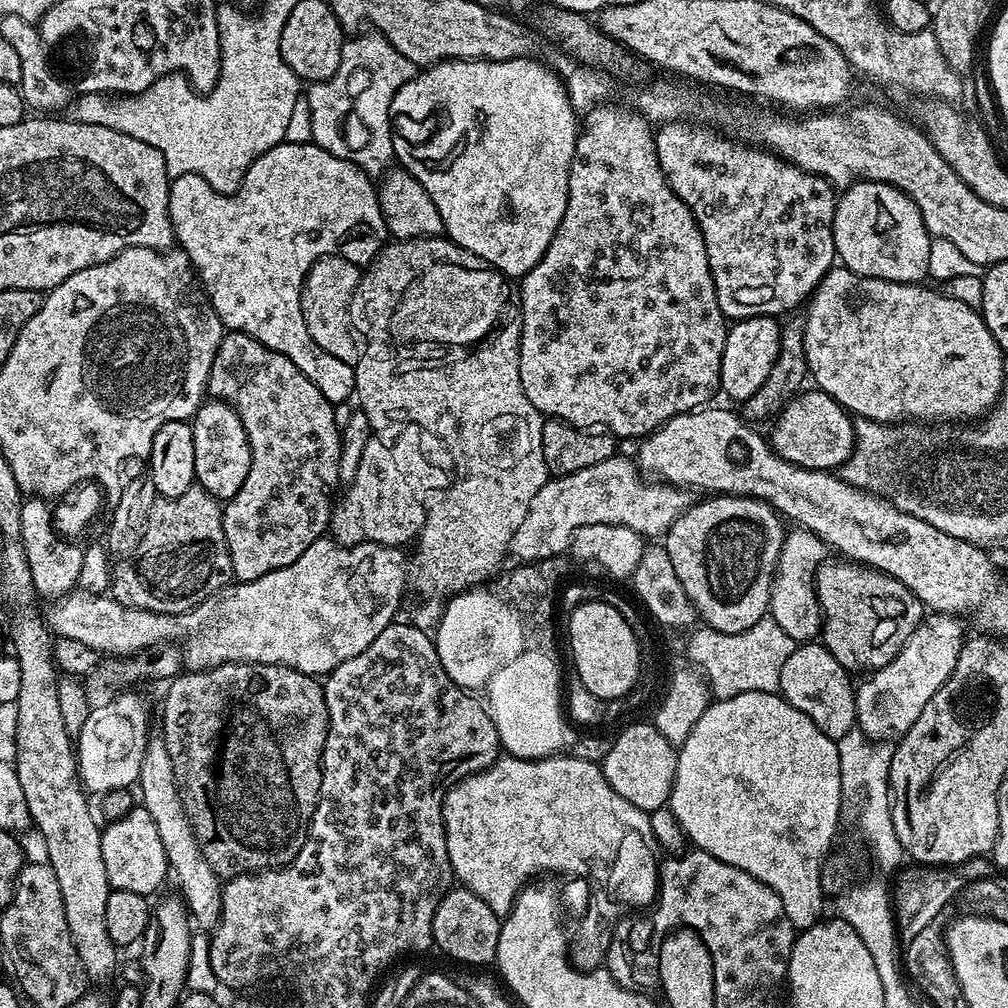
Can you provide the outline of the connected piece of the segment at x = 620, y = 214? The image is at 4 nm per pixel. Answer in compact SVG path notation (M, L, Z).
M597 106L587 113L583 121L583 131L576 137L576 149L570 170L570 190L566 202L566 214L538 266L534 266L525 276L519 277L518 295L522 310L522 334L520 335L520 377L526 398L545 417L563 420L575 428L585 430L607 430L617 438L651 436L667 420L684 412L697 411L709 403L712 395L717 395L720 387L720 367L722 350L726 346L729 325L718 306L714 290L714 278L710 274L710 262L706 258L706 242L694 214L674 194L664 177L662 166L656 153L654 128L639 111L628 108L608 108Z

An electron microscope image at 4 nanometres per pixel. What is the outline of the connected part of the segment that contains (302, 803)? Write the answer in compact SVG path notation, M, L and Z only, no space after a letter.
M219 664L217 668L185 671L175 677L167 688L168 693L164 696L162 739L172 759L174 778L180 782L180 799L184 801L184 812L192 823L196 841L202 850L202 858L210 862L210 870L214 870L221 878L231 878L245 876L248 872L267 872L269 868L283 868L285 864L292 863L298 850L302 850L308 840L308 828L312 825L316 803L320 801L320 760L324 757L328 733L328 711L323 683L317 677L307 676L284 664Z

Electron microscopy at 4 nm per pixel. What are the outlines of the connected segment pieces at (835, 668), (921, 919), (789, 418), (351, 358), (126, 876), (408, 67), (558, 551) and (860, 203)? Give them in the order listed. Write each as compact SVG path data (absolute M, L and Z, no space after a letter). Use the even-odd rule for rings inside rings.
M804 642L792 651L790 658L786 658L782 666L778 692L786 702L790 702L790 706L794 706L794 710L802 710L802 714L806 714L806 718L810 718L814 726L818 726L818 730L822 730L822 734L826 734L831 740L840 740L842 734L846 734L856 724L856 690L853 677L823 643Z
M975 856L959 866L910 864L896 880L893 889L893 916L896 919L897 935L903 945L908 945L930 923L937 921L940 912L972 881L986 879L991 875L992 866L987 857Z
M819 390L801 391L787 404L780 415L775 417L771 425L770 447L777 456L786 462L797 464L803 468L818 468L821 470L839 469L852 457L852 450L856 447L856 426L853 417L838 401L830 398L825 392Z
M333 254L316 260L304 279L302 298L303 320L314 342L333 354L334 358L356 365L367 347L363 326L353 318L352 304L364 284L365 269L359 264Z
M135 806L124 817L109 820L103 825L100 833L102 838L102 862L106 862L106 878L109 889L134 890L134 894L151 897L164 884L164 879L169 879L170 865L168 855L162 846L162 838L158 838L158 826L154 826L154 818L143 806Z
M368 30L365 36L345 39L342 62L336 73L328 80L309 83L306 88L312 127L311 143L358 165L373 178L389 171L394 160L390 115L392 99L413 75L414 65L398 54L398 50L394 50L390 41L379 32Z
M617 454L606 458L606 462L598 462L598 466L586 466L586 470L578 470L569 476L549 478L542 486L542 490L534 494L534 502L530 502L530 510L526 510L526 518L522 518L522 526L518 526L514 534L510 549L511 555L513 557L516 555L517 561L520 562L535 562L551 556L559 556L569 551L572 535L575 534L577 528L595 524L626 526L645 538L663 537L668 527L689 508L689 493L683 488L677 488L674 484L653 482L645 478L629 457L628 460L623 454Z
M862 180L848 185L839 193L836 201L832 233L839 263L860 276L889 280L899 284L915 284L928 276L927 267L933 236L926 230L916 203L894 186L873 180Z

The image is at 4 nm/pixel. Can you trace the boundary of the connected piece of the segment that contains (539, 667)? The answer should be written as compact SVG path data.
M558 638L529 644L520 656L498 669L487 682L486 707L498 730L501 749L507 755L523 760L544 759L569 749L576 739L562 701L564 670L560 668L558 647Z

